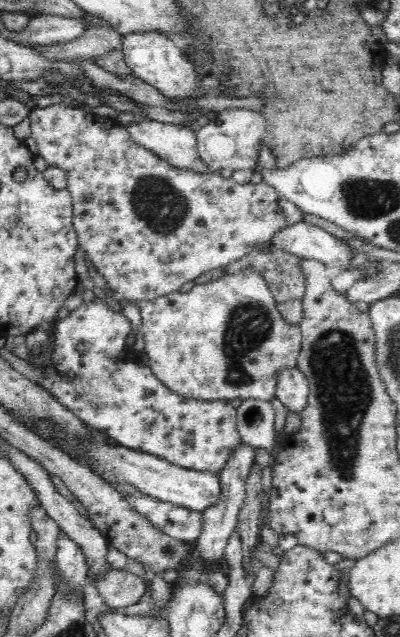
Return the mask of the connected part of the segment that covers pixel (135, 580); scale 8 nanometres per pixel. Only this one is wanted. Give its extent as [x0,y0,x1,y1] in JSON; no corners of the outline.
[92,568,147,611]

